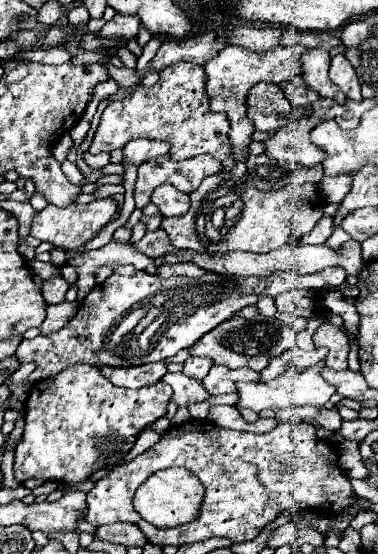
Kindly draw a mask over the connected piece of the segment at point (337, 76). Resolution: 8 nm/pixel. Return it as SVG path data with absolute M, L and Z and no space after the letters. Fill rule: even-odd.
M337 54L331 58L331 68L329 68L329 78L333 84L337 84L343 94L355 102L361 102L361 86L359 78L351 66L351 62L345 58L345 54Z

